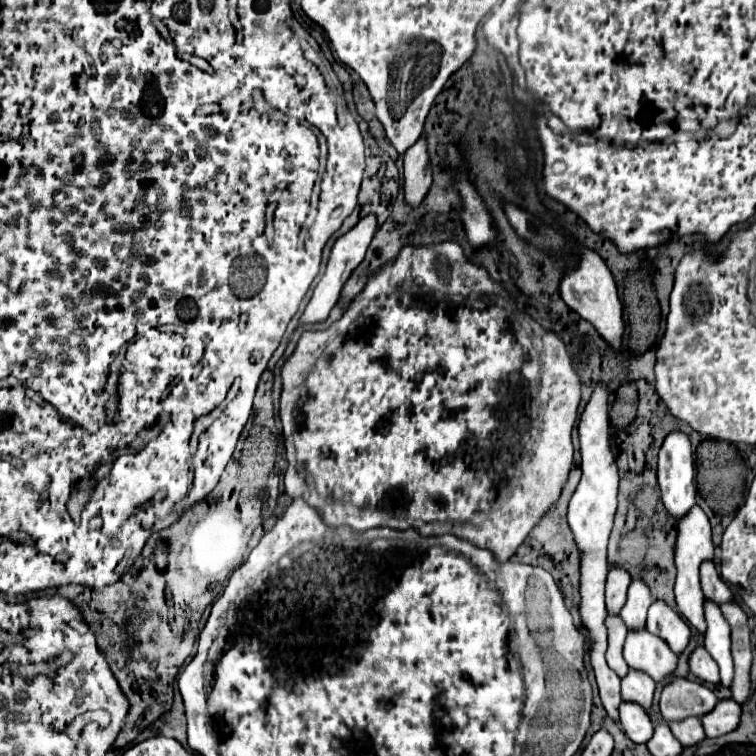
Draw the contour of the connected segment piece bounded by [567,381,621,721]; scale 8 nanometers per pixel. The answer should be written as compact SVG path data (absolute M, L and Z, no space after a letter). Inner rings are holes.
M597 383L589 403L585 405L585 411L579 417L579 443L581 443L581 481L577 485L577 491L573 493L569 501L569 513L567 521L575 537L575 545L579 549L579 615L583 621L583 627L589 635L589 657L591 667L597 677L599 695L603 701L603 707L607 709L609 717L619 721L617 707L621 703L621 691L619 691L619 677L609 669L605 661L605 649L607 649L607 631L605 631L605 577L609 571L607 561L607 539L613 527L613 515L617 509L617 485L619 485L619 469L617 461L611 449L611 421L609 421L609 389L605 383Z

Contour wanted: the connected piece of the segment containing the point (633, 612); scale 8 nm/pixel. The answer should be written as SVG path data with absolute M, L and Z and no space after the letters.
M631 581L629 591L627 591L627 603L621 609L621 619L625 621L625 625L631 629L643 627L651 601L653 597L645 581Z

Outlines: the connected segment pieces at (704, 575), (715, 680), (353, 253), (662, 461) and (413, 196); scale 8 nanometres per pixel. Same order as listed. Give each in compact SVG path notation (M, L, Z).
M711 559L701 563L699 573L701 573L701 589L703 589L705 597L709 597L715 603L723 603L723 601L733 599L733 593L729 591L725 581L719 577L719 573L717 573L717 569L715 569Z
M695 647L691 651L691 655L689 655L689 669L701 681L719 685L719 667L711 659L711 655L705 651L705 647Z
M371 213L371 215L365 215L363 219L359 219L359 223L351 231L347 231L345 235L341 235L333 243L333 249L331 249L329 261L327 261L325 273L323 273L321 281L317 283L317 287L313 289L313 297L311 297L311 301L305 307L305 313L301 317L301 323L317 323L317 321L325 321L327 319L329 311L333 309L333 305L339 299L339 293L341 293L343 283L347 281L347 277L351 275L351 271L363 261L363 257L367 253L367 247L369 247L373 235L375 235L375 231L377 231L377 217Z
M671 431L659 449L659 489L665 509L673 517L685 515L695 505L695 469L689 435Z
M421 135L417 143L413 143L405 151L405 201L409 207L417 207L431 187L431 163L427 153L427 137Z

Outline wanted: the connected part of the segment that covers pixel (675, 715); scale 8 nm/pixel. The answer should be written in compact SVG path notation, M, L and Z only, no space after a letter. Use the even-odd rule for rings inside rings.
M671 677L669 683L663 687L661 691L661 699L659 699L659 707L661 707L661 715L665 721L673 721L673 719L685 719L685 717L703 717L705 713L709 713L717 703L717 695L703 683L699 681L689 681L683 677Z

